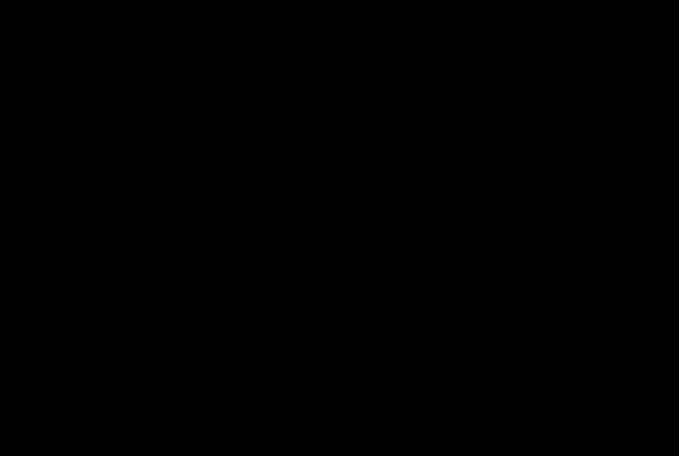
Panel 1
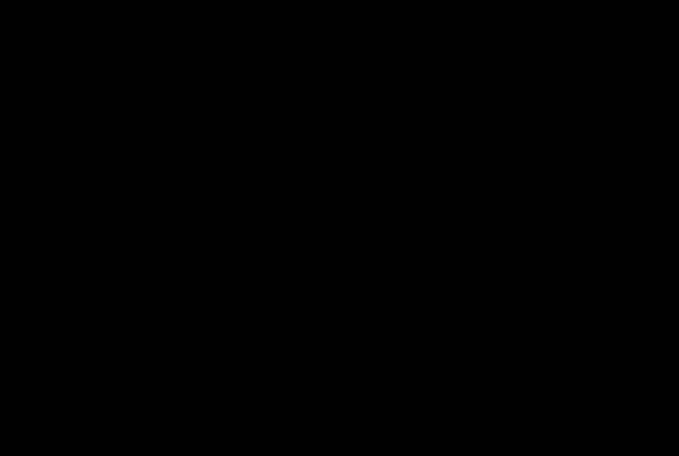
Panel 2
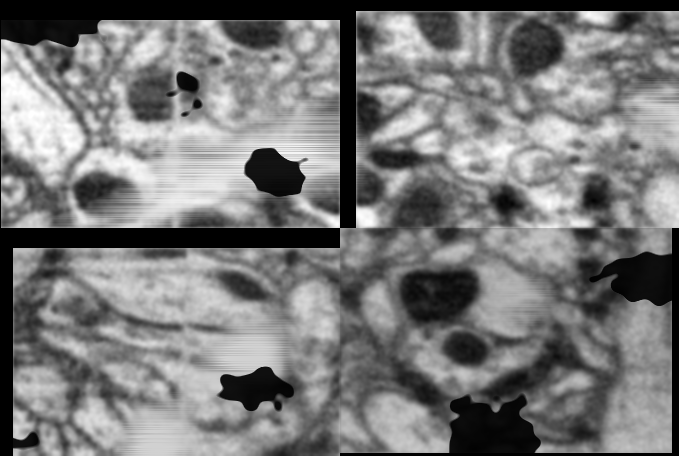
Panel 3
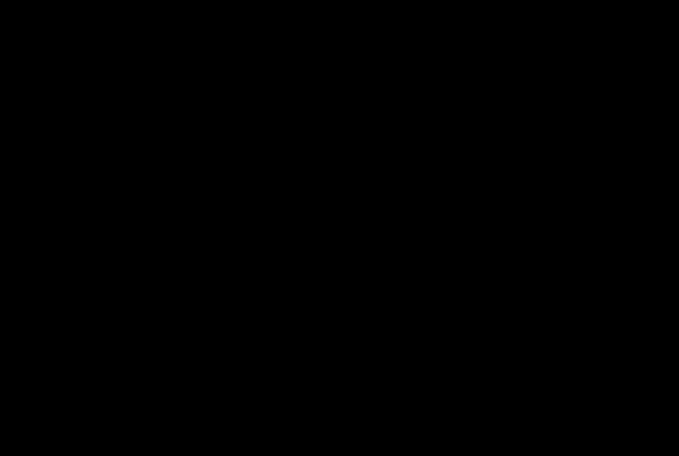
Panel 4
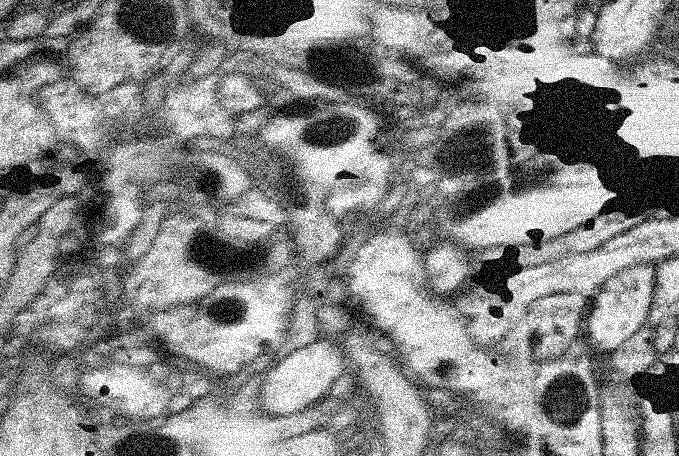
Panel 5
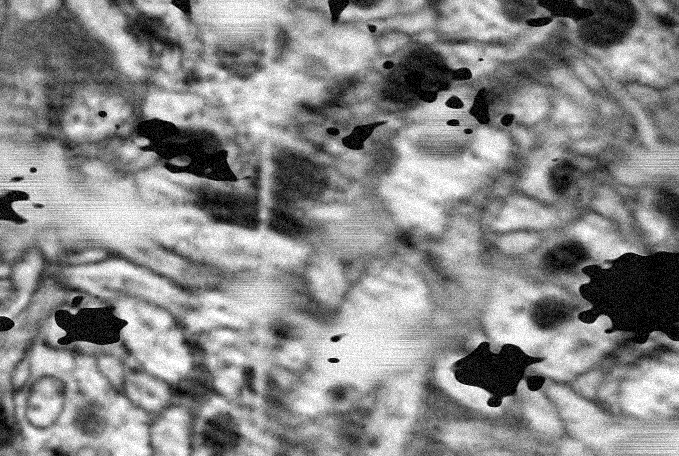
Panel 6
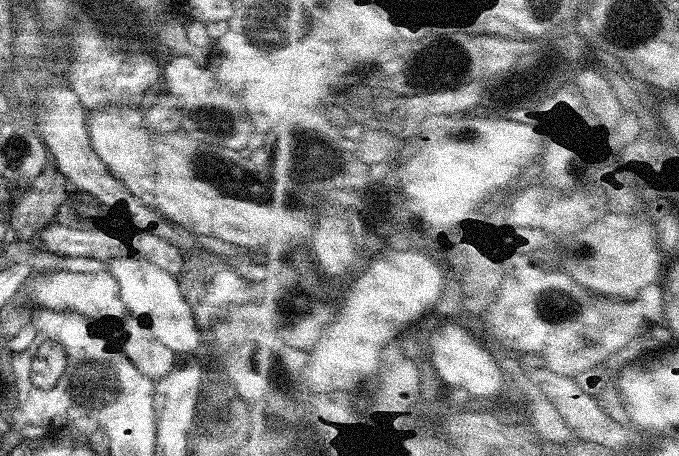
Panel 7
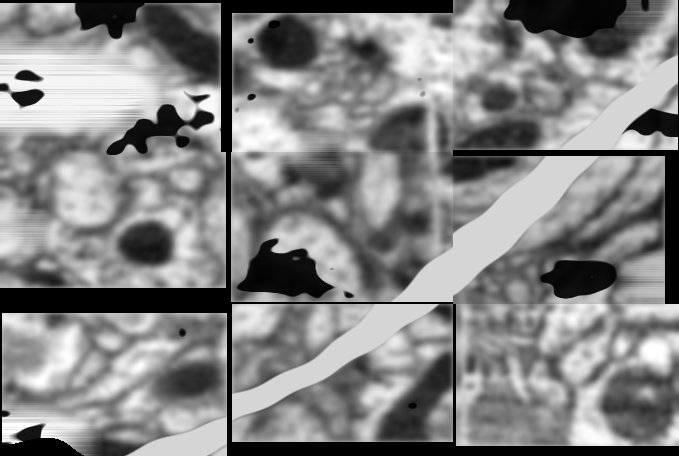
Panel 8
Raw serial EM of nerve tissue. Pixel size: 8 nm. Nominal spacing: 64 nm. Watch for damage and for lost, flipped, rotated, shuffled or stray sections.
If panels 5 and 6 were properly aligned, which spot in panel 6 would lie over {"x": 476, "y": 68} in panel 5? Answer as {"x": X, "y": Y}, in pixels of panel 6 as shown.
{"x": 283, "y": 96}

